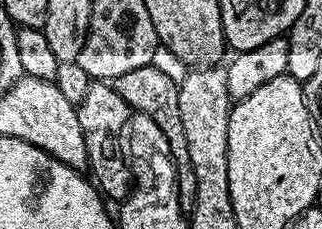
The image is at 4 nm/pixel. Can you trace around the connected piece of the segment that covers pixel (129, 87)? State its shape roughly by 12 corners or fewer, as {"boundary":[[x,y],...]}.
{"boundary":[[163,68],[112,80],[138,115],[151,117],[177,164],[179,201],[195,201],[195,173],[179,118],[179,83]]}

